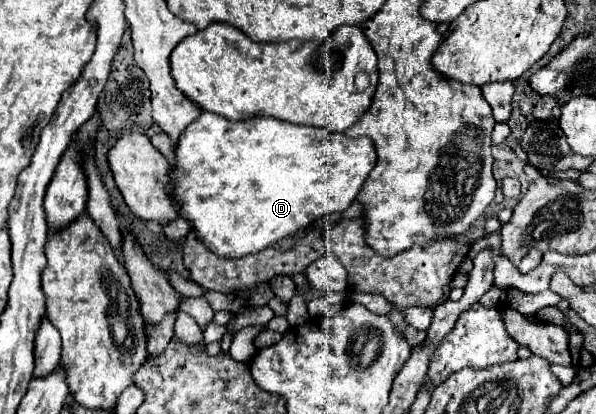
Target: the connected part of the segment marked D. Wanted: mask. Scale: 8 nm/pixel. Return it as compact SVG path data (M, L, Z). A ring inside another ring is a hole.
M202 112L192 124L186 126L186 130L180 134L178 144L174 148L174 164L170 166L170 180L172 180L172 190L174 190L174 198L180 206L178 216L188 220L192 230L196 232L198 240L216 256L222 258L242 258L246 254L256 254L268 246L272 246L274 242L278 242L280 238L294 234L306 226L310 226L314 220L322 218L322 216L330 216L334 212L344 212L356 198L356 194L360 192L362 184L366 182L366 176L370 174L370 168L374 168L374 144L370 144L370 140L366 140L366 136L362 138L346 138L344 134L332 134L326 132L324 128L310 128L310 126L294 126L290 122L284 120L276 120L276 118L250 118L244 122L230 122L218 114L212 112Z

